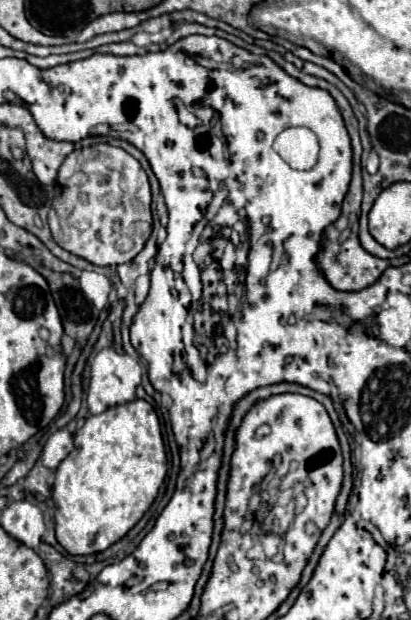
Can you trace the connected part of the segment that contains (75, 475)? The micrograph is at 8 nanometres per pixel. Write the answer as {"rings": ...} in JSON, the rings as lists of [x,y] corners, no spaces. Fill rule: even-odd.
{"rings":[[[145,399],[89,415],[73,441],[73,451],[55,471],[55,533],[67,553],[89,555],[117,543],[143,517],[166,480],[167,453],[157,413]]]}

